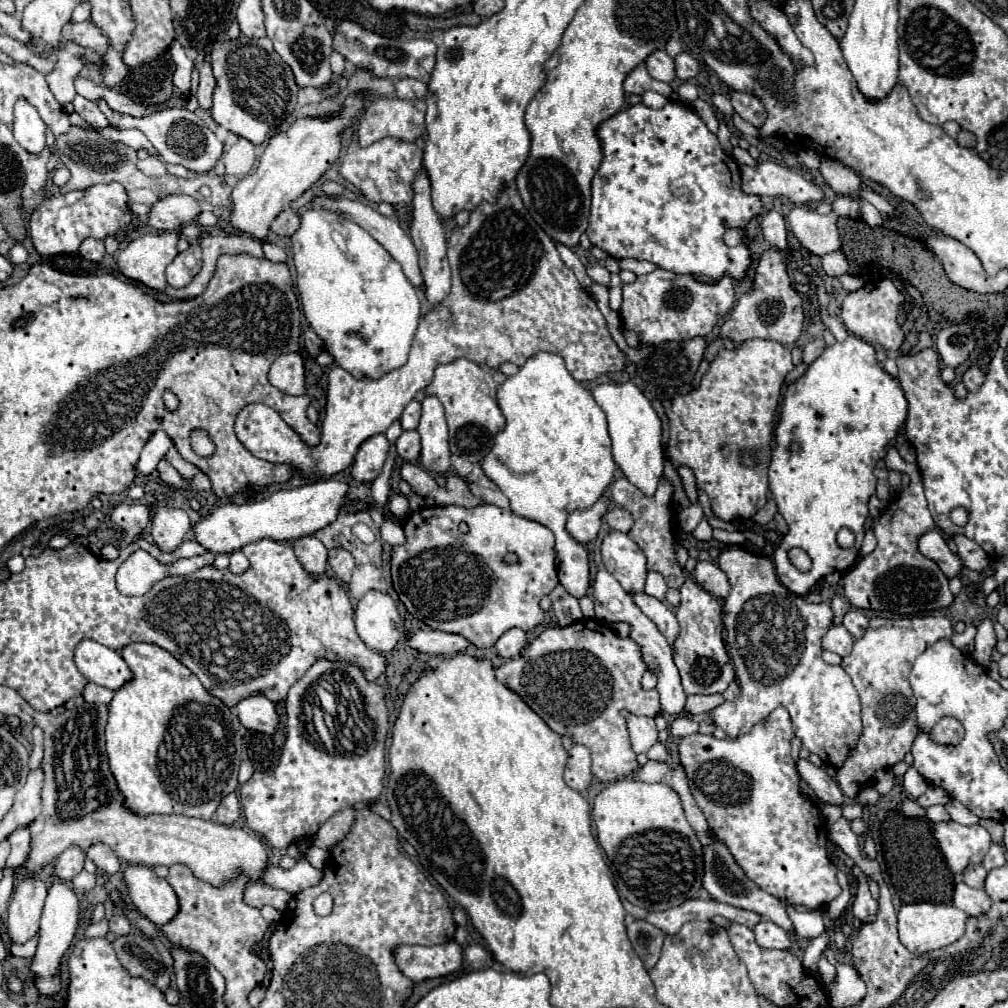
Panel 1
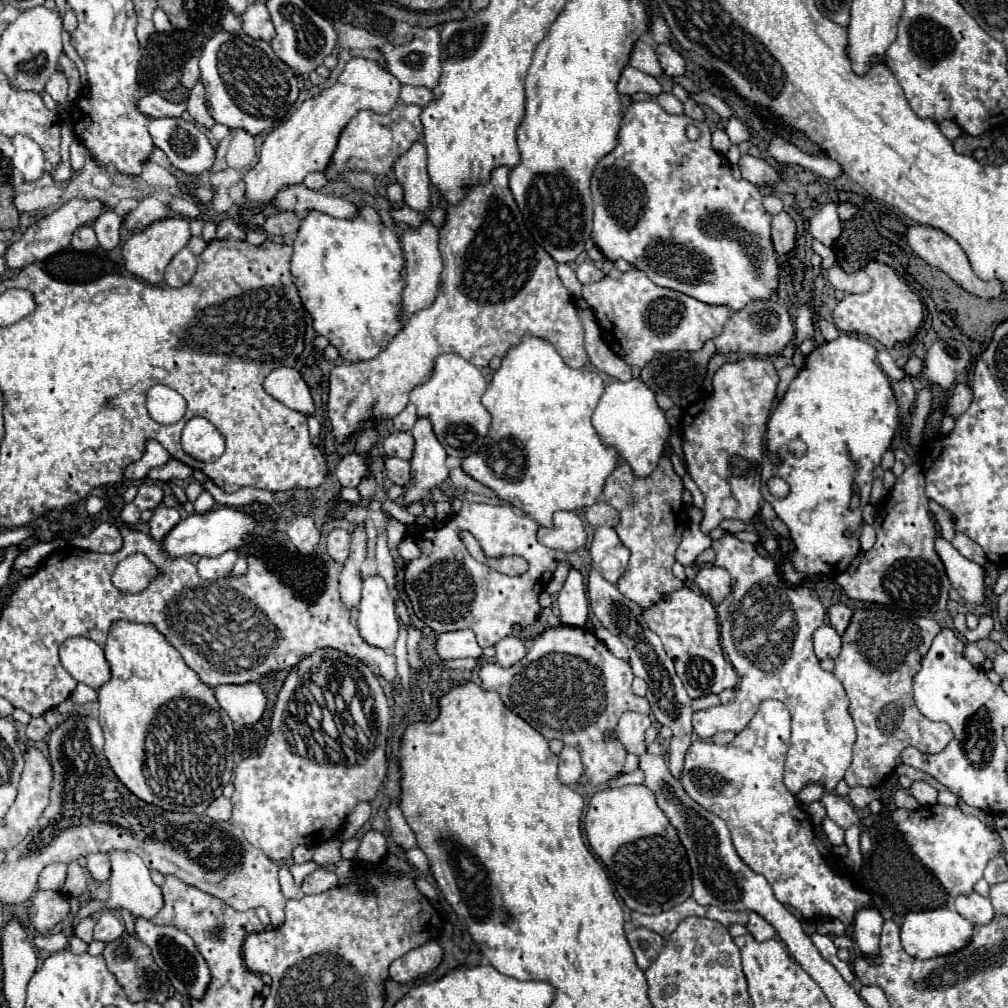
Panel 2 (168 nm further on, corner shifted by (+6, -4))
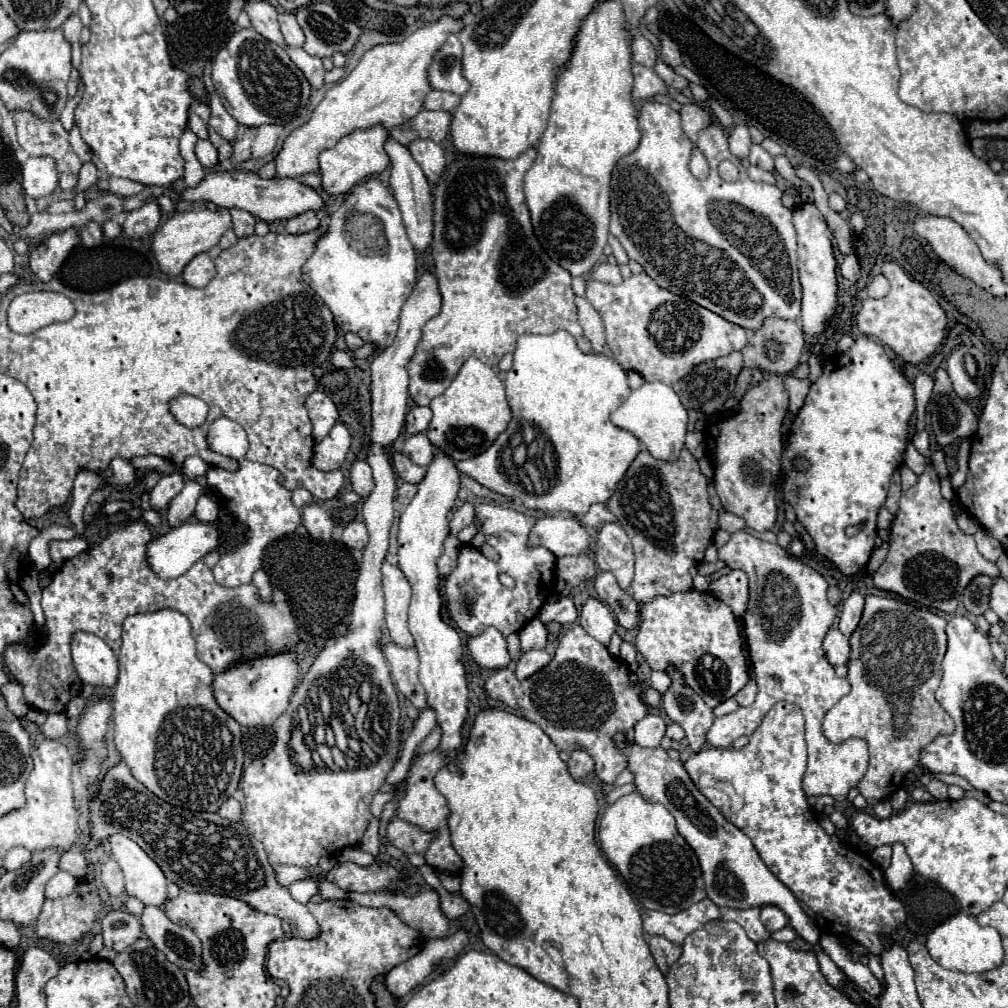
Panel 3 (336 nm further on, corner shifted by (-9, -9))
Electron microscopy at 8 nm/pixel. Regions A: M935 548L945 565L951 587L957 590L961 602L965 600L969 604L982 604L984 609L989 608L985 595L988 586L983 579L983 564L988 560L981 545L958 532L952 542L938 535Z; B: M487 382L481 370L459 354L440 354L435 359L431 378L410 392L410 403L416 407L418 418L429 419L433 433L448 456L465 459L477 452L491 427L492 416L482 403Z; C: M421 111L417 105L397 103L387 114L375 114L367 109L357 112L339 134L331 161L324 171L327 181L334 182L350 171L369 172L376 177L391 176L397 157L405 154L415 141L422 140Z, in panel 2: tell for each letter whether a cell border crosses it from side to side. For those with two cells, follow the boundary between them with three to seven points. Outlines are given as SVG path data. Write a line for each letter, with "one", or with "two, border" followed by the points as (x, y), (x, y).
A: two, border (951, 542), (963, 556), (982, 567)
B: one
C: one

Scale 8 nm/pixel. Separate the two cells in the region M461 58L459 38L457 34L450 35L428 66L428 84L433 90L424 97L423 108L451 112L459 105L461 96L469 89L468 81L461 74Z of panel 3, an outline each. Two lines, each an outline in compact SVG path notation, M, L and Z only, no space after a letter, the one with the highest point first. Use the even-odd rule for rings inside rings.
M457 34L450 35L444 45L434 53L428 66L428 84L433 90L462 96L469 84L461 74L462 48Z
M429 91L428 96L423 99L423 108L434 111L451 112L459 105L461 96L446 91Z

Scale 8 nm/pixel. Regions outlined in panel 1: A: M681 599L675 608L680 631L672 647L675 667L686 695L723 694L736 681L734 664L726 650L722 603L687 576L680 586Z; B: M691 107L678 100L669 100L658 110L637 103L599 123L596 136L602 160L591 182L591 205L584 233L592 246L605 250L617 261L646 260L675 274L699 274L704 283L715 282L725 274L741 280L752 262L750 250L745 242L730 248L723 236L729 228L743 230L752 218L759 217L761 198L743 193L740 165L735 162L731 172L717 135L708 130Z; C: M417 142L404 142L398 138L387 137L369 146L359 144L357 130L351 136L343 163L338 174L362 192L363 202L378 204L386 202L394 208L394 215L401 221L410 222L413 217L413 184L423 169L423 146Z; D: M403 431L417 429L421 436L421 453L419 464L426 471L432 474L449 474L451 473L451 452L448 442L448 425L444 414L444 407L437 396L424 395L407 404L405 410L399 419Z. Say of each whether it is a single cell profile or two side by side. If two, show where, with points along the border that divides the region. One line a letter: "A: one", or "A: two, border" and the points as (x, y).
A: one
B: one
C: one
D: two, border (420, 400), (421, 411), (417, 428)

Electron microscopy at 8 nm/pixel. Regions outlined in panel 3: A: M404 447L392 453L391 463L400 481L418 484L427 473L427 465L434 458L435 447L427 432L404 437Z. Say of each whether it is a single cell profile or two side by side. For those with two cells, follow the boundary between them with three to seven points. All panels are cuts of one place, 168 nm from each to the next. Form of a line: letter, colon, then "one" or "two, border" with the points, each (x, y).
A: two, border (400, 450), (413, 462), (426, 468)

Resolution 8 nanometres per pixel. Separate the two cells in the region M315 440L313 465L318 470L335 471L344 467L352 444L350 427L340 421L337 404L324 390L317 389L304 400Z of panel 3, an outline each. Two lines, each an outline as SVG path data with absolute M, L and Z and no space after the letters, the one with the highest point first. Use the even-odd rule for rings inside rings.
M317 389L307 395L304 400L310 421L313 425L313 436L315 442L320 442L336 422L340 421L340 412L337 404L327 395L324 390Z
M343 421L336 422L330 433L320 442L315 442L313 465L318 470L335 471L344 467L346 453L349 457L352 444L350 427Z

